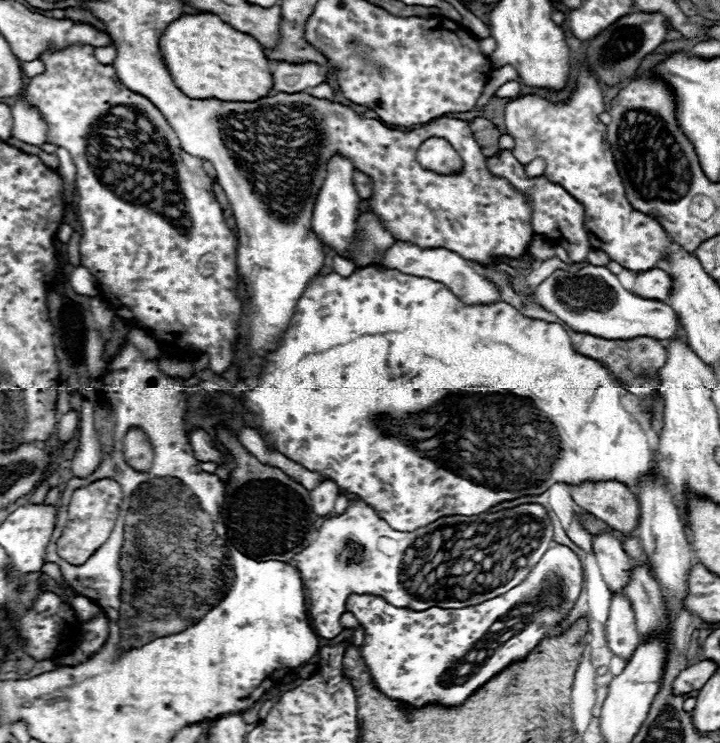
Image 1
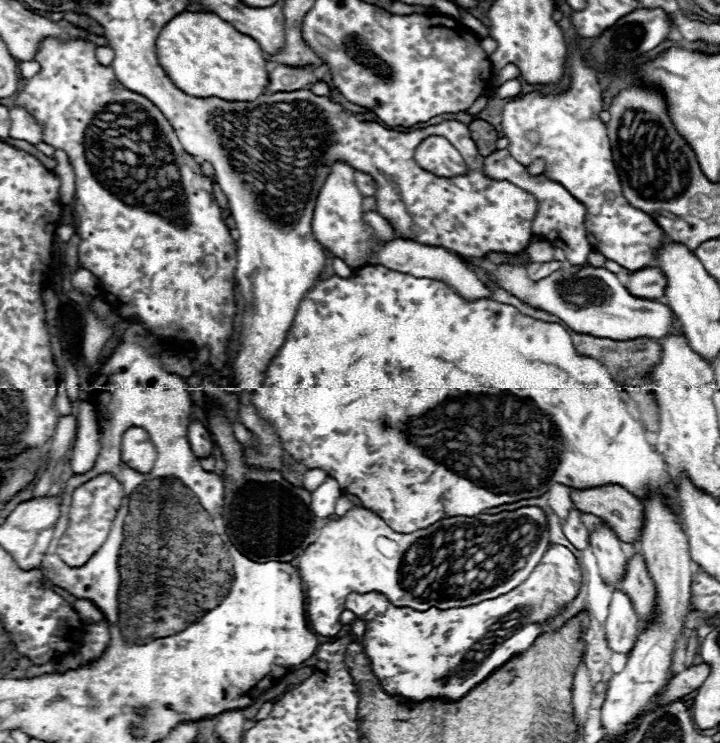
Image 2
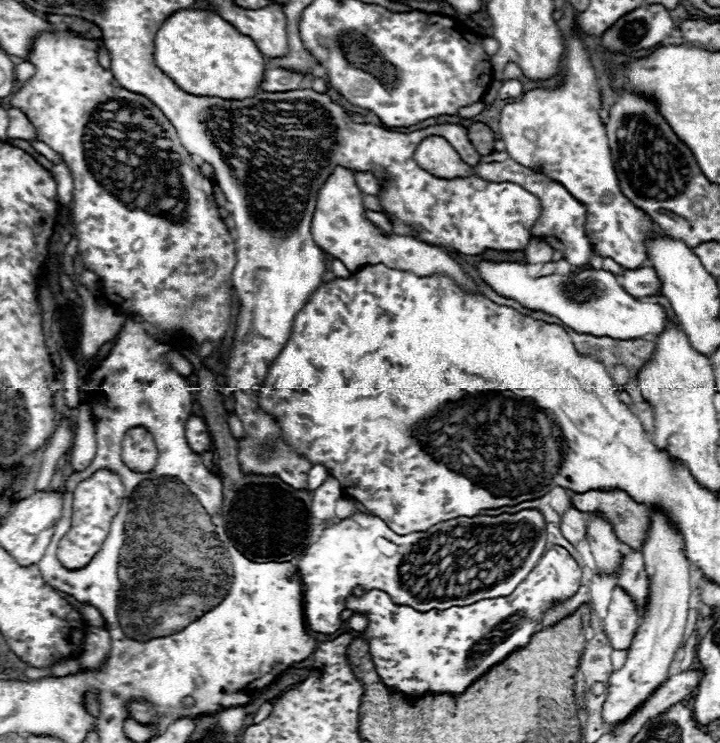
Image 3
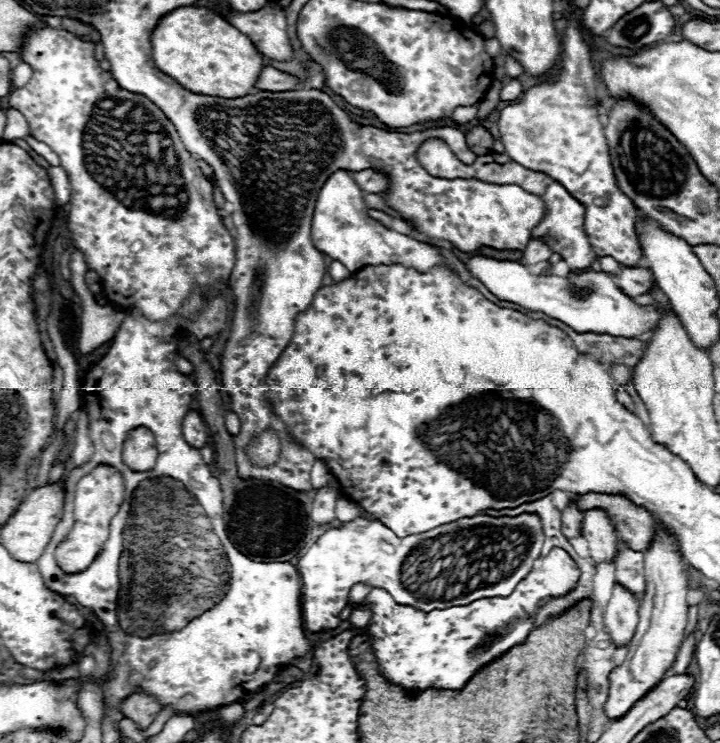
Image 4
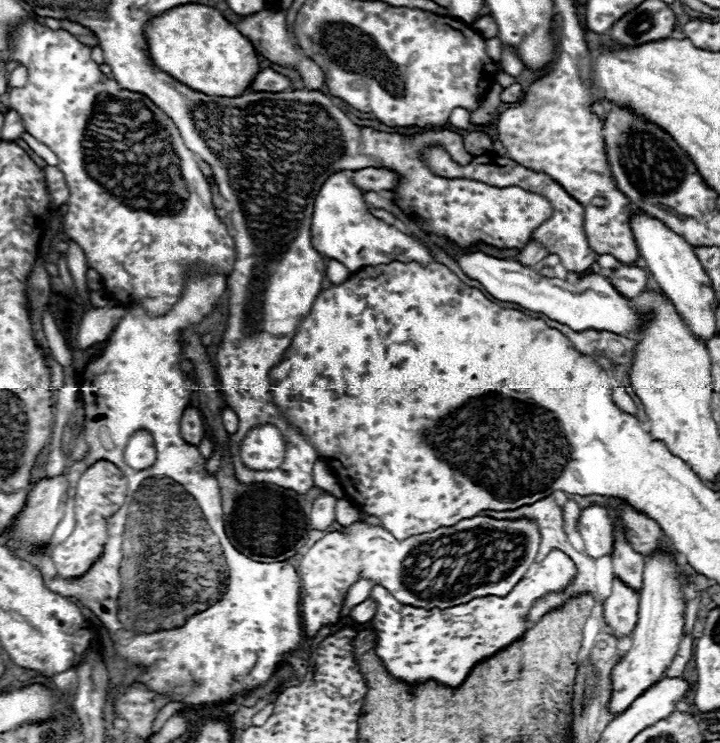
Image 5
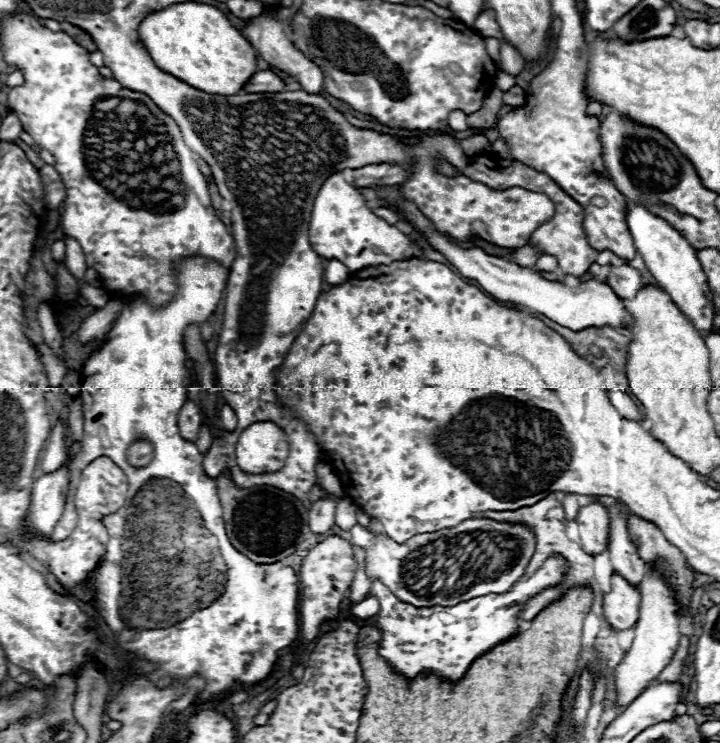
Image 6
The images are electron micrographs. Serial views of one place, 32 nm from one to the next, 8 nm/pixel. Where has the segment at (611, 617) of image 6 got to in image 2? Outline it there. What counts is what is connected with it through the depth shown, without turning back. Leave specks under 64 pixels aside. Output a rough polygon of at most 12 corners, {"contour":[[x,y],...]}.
{"contour":[[614,590],[604,630],[614,652],[628,654],[638,636],[632,600]]}

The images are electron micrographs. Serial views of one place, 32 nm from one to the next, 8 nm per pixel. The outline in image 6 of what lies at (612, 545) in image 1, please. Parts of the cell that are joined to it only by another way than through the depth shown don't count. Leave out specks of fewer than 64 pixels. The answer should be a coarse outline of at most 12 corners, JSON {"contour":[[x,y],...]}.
{"contour":[[600,500],[578,508],[582,548],[608,544],[608,510]]}

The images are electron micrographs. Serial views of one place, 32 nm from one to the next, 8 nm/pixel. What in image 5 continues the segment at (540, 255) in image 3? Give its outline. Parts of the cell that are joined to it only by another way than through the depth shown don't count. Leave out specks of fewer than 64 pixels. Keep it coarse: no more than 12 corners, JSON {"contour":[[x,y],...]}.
{"contour":[[528,244],[520,250],[516,262],[534,266],[548,256],[540,244]]}

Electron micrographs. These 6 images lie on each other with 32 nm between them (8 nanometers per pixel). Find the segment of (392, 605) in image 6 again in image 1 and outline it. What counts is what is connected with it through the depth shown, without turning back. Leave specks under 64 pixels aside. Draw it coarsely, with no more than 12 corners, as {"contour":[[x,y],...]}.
{"contour":[[544,552],[508,594],[466,608],[346,600],[394,700],[462,704],[522,660],[580,596]]}

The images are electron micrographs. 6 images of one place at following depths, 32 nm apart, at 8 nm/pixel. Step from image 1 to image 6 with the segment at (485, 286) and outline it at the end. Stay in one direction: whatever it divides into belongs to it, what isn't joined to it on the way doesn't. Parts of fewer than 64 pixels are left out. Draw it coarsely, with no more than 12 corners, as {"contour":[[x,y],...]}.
{"contour":[[340,172],[316,194],[308,240],[350,272],[422,258]]}

